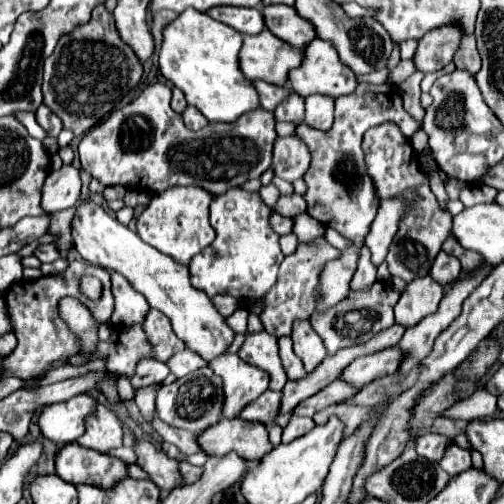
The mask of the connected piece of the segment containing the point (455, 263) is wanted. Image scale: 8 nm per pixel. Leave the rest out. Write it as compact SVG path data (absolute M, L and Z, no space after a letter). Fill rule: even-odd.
M444 251L438 253L438 257L434 259L432 263L432 269L430 269L430 277L434 277L438 283L442 283L444 287L446 285L452 285L462 273L462 267L460 267L460 261Z

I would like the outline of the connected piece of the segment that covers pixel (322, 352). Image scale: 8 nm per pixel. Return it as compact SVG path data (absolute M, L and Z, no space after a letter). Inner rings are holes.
M296 321L292 329L292 341L294 341L294 353L302 359L304 369L310 373L314 371L320 361L326 357L326 349L322 339L316 335L312 325L308 321Z

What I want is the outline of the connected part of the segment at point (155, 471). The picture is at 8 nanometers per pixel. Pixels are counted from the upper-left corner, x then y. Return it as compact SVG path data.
M142 439L134 447L138 455L138 465L150 475L150 479L164 491L172 491L176 487L186 485L184 477L178 471L178 459L170 459L164 451L160 451L154 443L148 439Z

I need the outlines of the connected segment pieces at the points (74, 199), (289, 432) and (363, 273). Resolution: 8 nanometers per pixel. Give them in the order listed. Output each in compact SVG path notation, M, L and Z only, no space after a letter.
M62 165L50 171L42 187L42 209L54 213L74 207L80 199L80 173L74 165Z
M292 417L288 421L288 425L282 431L282 443L290 443L296 437L302 437L304 433L308 433L316 423L310 417Z
M368 247L360 249L360 257L358 257L358 267L356 273L350 281L350 289L358 291L358 289L366 289L376 281L376 265L370 259L372 255L368 255Z

